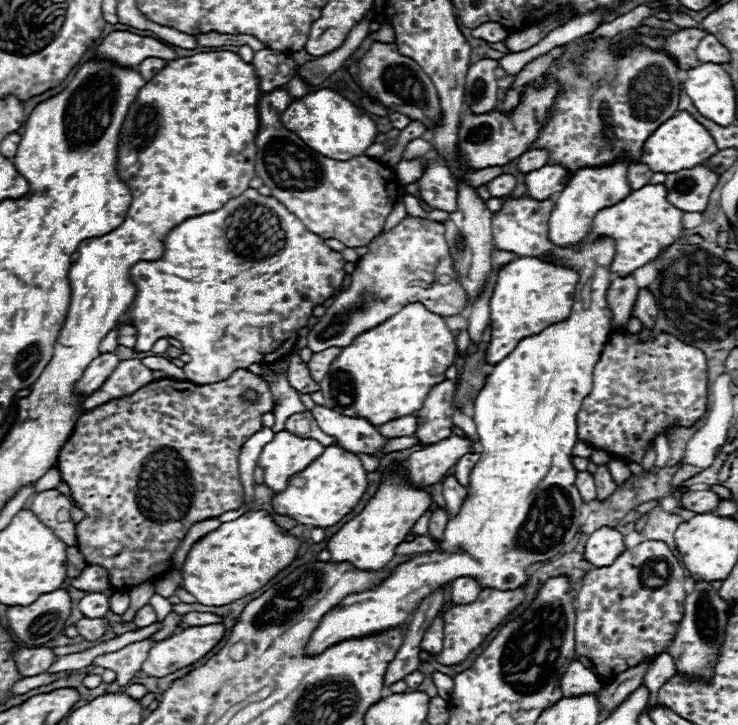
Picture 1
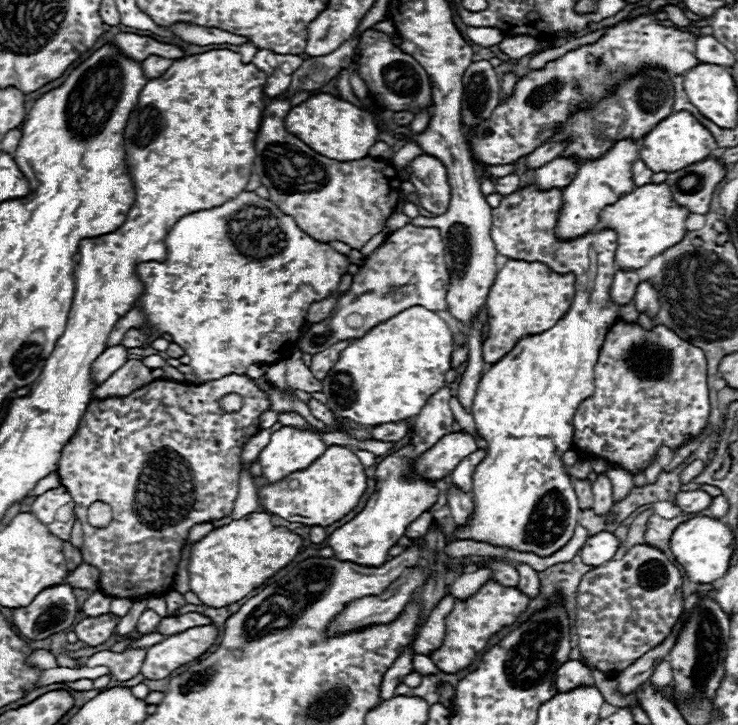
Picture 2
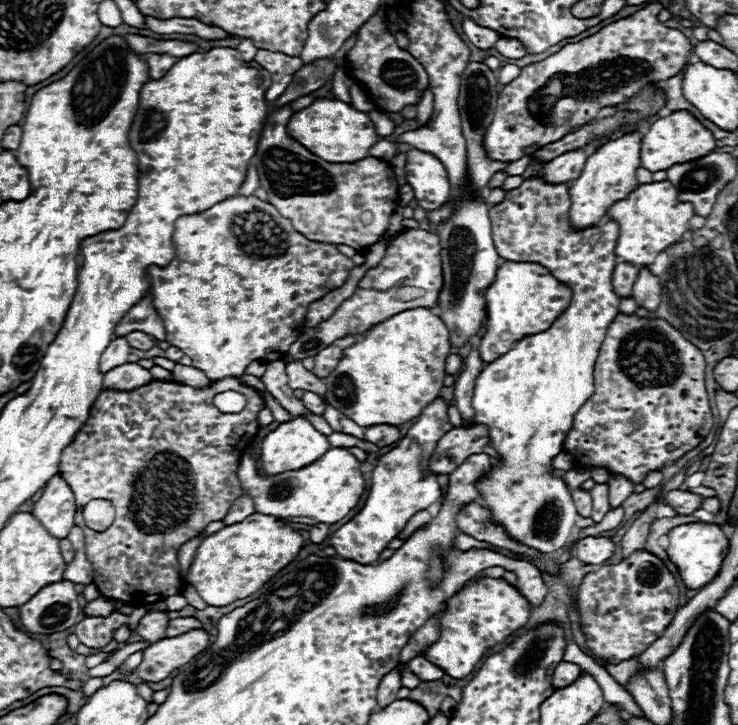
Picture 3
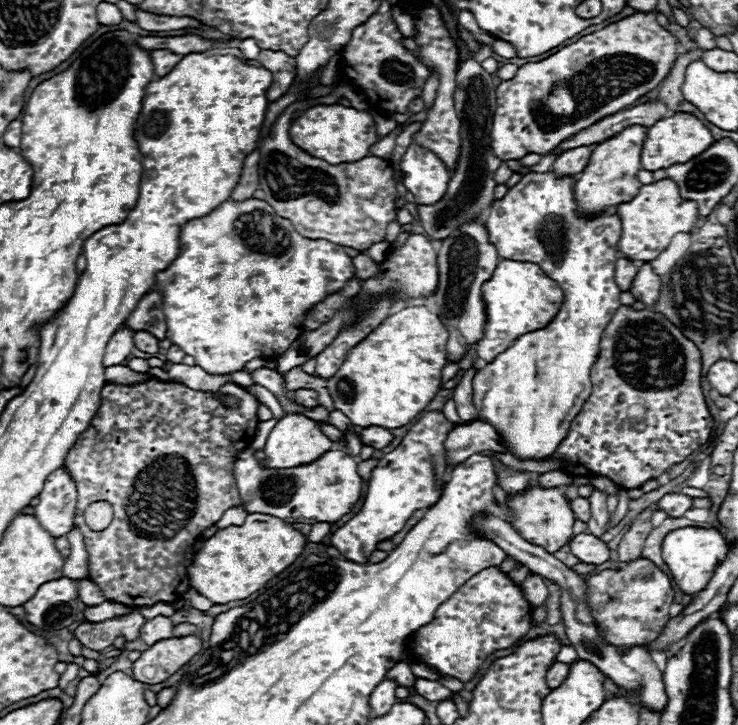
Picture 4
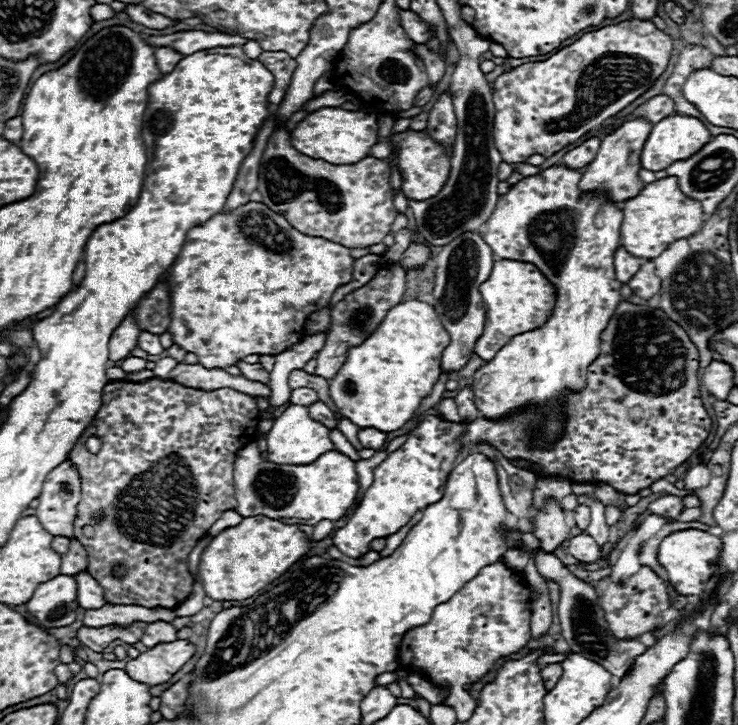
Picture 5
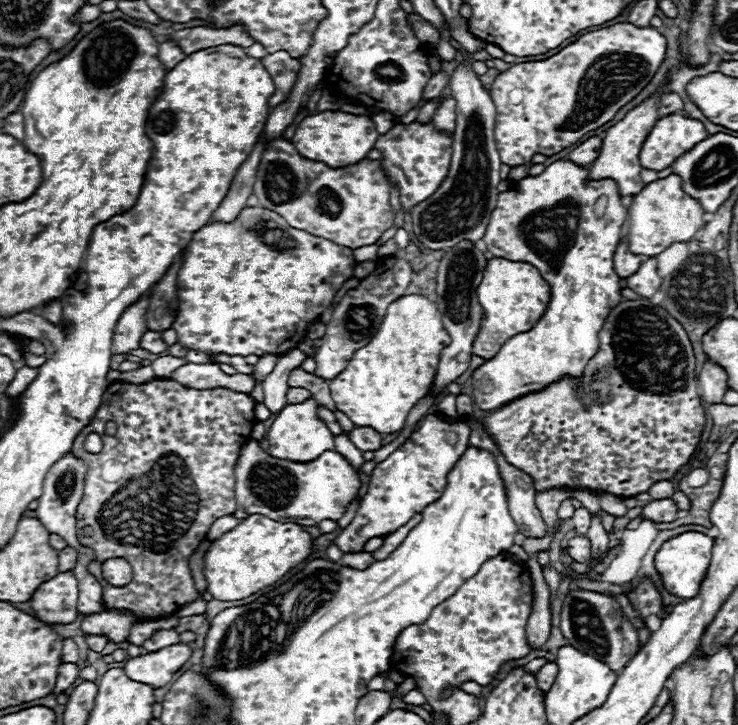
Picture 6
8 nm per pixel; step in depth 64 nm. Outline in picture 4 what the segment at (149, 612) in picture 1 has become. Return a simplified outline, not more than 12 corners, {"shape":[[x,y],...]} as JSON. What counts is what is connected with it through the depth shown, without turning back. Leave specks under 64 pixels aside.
{"shape":[[166,616],[144,622],[140,638],[152,646],[172,638],[174,624]]}

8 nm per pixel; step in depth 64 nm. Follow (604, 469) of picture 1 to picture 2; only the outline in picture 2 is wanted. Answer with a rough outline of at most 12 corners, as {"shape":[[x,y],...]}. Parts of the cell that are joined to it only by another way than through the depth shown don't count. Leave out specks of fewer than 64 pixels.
{"shape":[[600,474],[594,484],[594,512],[606,514],[612,506],[612,482]]}

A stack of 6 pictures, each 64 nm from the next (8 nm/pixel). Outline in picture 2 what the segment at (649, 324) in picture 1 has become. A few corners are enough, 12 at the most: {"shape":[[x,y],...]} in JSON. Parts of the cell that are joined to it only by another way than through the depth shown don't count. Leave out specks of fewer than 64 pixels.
{"shape":[[640,282],[634,306],[650,318],[658,314],[658,290]]}

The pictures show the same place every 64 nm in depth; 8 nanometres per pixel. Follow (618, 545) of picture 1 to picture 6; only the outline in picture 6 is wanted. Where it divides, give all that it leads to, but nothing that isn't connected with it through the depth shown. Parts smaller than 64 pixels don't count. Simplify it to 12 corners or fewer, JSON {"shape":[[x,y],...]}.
{"shape":[[586,536],[568,540],[568,556],[586,562],[592,556]]}

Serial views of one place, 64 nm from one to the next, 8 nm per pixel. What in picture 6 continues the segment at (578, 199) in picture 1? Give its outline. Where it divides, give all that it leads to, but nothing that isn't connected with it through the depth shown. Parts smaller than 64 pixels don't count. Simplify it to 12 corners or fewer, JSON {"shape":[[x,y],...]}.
{"shape":[[662,92],[606,130],[588,180],[610,178],[620,196],[634,196],[638,154]]}

